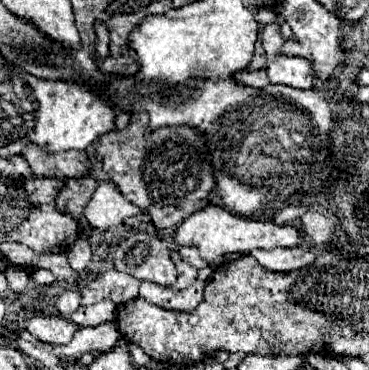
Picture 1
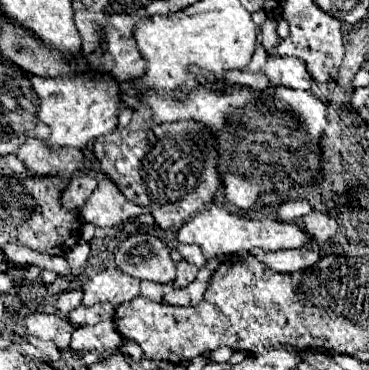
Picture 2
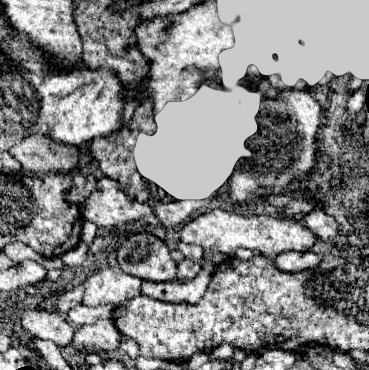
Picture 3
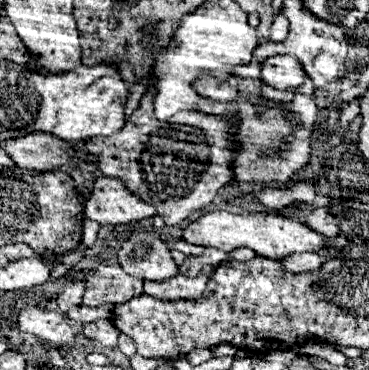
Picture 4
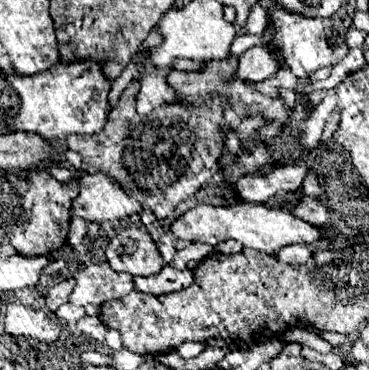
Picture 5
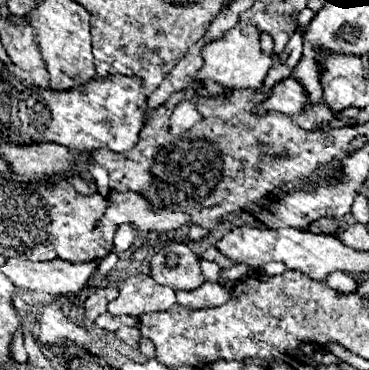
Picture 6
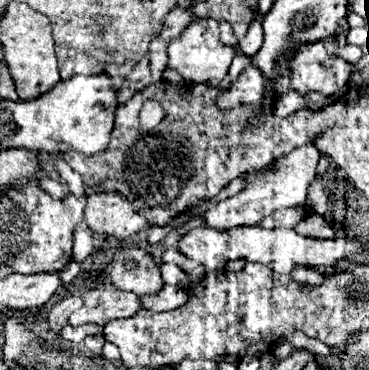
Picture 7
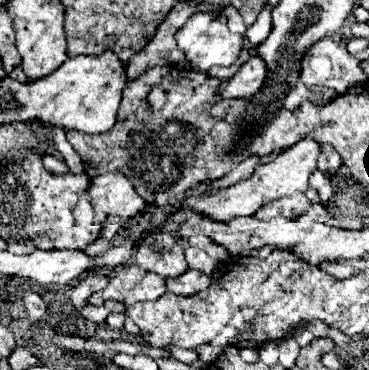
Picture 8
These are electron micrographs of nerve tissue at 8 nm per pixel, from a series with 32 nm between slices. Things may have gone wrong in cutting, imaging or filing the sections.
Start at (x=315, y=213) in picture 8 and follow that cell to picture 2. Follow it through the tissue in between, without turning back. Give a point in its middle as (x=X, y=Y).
(x=321, y=228)

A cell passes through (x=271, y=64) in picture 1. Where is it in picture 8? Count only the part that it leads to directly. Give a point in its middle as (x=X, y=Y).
(x=251, y=77)

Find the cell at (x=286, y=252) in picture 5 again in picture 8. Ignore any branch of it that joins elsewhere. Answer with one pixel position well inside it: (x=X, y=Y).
(x=341, y=270)

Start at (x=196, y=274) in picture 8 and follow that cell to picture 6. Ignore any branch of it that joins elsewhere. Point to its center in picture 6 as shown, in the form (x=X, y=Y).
(x=211, y=295)

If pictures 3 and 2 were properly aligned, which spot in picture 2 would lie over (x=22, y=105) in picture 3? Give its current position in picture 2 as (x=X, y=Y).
(x=22, y=105)

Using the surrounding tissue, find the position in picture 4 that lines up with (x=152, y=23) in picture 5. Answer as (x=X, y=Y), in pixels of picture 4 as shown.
(x=175, y=27)

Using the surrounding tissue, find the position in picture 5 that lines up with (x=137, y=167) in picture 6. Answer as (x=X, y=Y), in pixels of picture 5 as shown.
(x=108, y=148)

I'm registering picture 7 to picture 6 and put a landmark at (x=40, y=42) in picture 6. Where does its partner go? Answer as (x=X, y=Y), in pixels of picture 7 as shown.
(x=3, y=52)

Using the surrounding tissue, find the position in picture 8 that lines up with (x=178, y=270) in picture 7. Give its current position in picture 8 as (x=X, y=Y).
(x=203, y=255)

